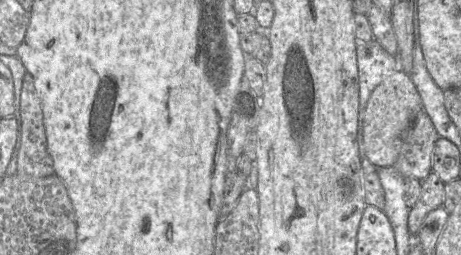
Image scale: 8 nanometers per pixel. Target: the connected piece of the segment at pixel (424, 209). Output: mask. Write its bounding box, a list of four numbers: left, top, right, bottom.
[408,171,445,236]

